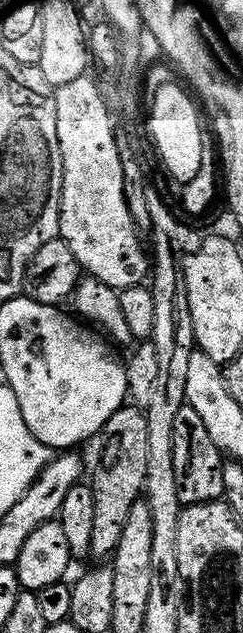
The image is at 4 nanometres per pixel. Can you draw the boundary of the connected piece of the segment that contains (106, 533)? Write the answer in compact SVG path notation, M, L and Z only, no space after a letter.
M134 404L120 406L109 420L89 440L89 446L95 449L95 467L91 470L89 485L93 492L93 529L89 539L90 557L95 560L107 560L114 555L117 540L121 540L121 532L125 529L125 520L135 502L140 501L145 484L145 464L147 463L149 447L145 429L147 423L146 413Z

